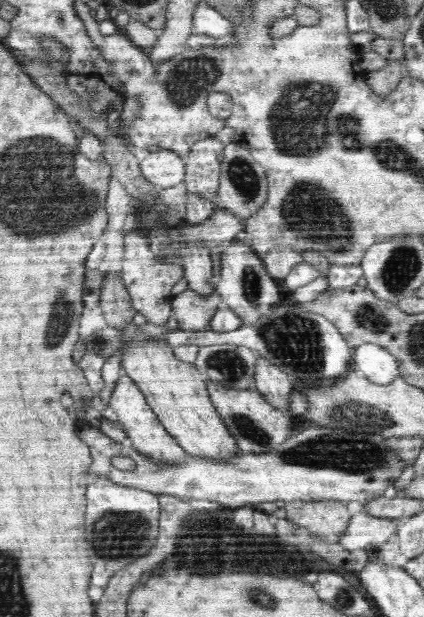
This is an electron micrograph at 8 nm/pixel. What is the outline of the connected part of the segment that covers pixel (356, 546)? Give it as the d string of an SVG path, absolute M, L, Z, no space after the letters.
M366 512L350 517L346 530L337 540L346 550L361 554L380 548L396 532L393 519L376 518Z

